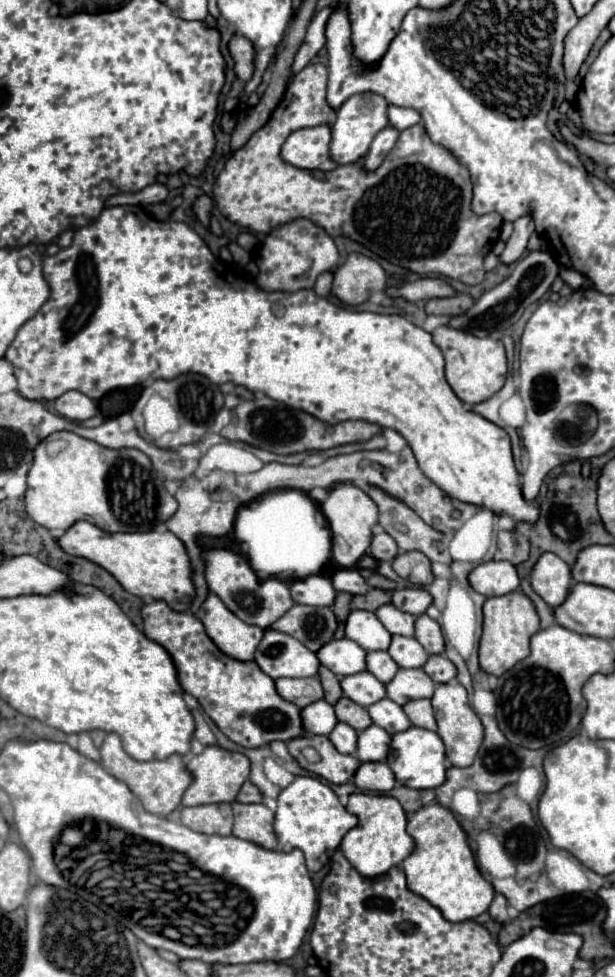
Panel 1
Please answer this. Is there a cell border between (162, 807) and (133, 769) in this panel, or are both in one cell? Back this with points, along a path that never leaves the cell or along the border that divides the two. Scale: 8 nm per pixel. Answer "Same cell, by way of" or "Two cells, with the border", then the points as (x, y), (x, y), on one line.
Same cell, by way of (161, 808)

